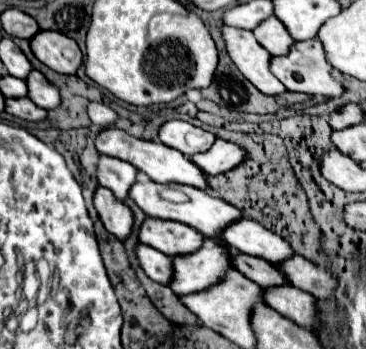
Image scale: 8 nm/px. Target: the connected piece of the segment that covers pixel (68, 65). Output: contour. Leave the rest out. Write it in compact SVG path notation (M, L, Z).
M39 31L31 39L31 49L39 61L57 73L75 75L83 63L83 53L77 41L57 31Z

